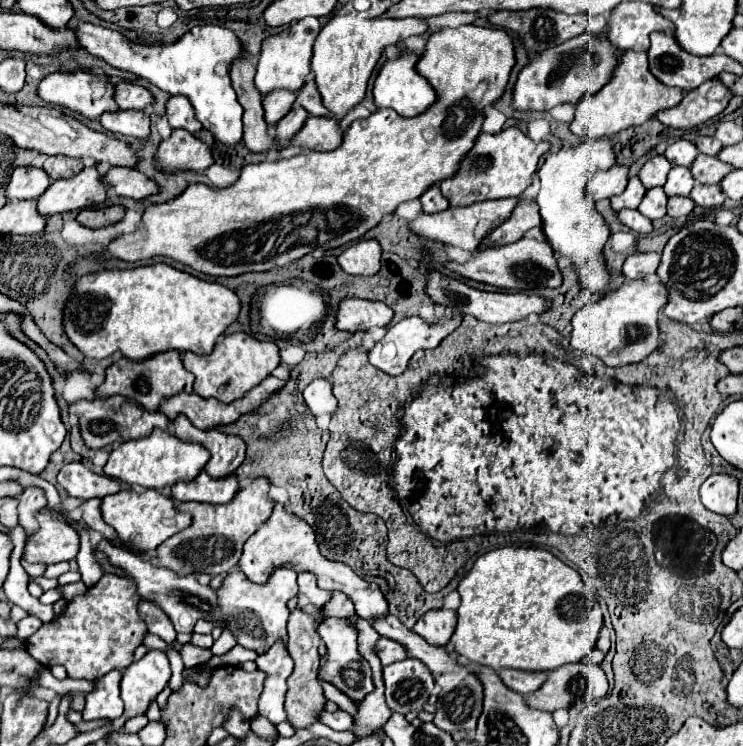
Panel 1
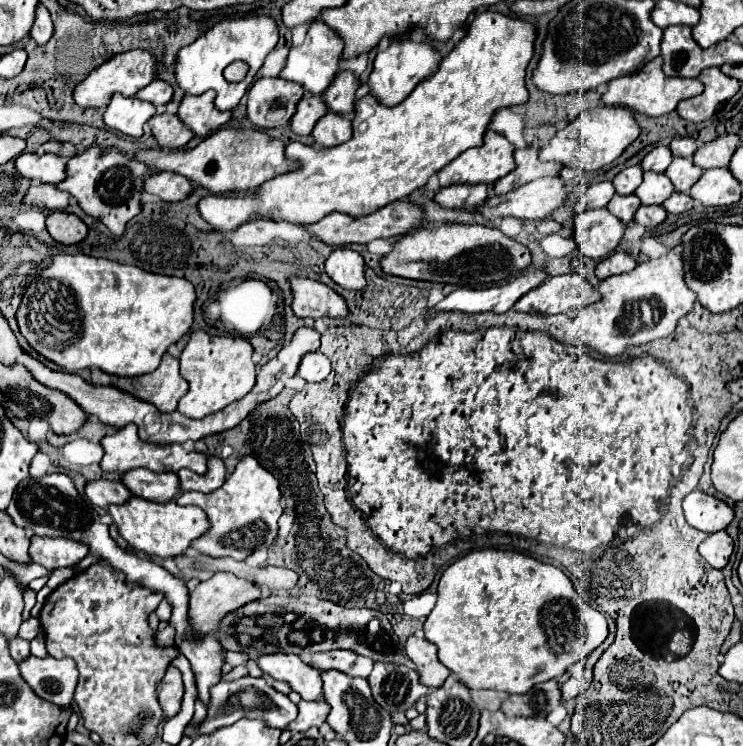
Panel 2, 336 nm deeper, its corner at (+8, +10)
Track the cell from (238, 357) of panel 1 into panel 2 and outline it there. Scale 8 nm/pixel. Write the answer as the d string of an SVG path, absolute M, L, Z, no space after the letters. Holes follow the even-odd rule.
M204 330L192 332L180 356L180 374L190 384L188 394L178 402L178 412L188 418L204 418L228 404L244 398L256 382L256 364L252 360L254 348L246 338L210 336Z

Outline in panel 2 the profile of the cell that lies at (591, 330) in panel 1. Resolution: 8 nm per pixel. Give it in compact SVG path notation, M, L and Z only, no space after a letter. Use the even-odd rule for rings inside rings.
M668 252L662 258L654 258L638 264L634 270L608 276L600 282L600 300L578 310L576 318L566 328L568 340L578 340L602 356L616 358L628 348L648 344L658 338L666 338L674 332L678 318L686 316L696 302L696 294L682 280L680 254Z

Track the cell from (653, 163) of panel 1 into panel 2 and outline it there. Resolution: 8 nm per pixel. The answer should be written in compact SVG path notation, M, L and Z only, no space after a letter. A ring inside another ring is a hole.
M630 166L630 168L624 168L622 172L618 172L614 178L616 192L618 194L636 192L636 188L642 184L642 174L644 174L644 170L640 166Z

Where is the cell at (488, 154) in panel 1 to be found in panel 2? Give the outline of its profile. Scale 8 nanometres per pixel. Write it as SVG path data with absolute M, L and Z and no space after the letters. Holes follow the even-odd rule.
M486 130L484 144L470 148L438 172L440 184L494 184L498 178L512 172L514 144L494 130Z

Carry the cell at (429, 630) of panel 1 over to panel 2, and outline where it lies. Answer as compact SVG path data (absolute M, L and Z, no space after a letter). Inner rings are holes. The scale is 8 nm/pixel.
M412 634L406 640L404 646L408 658L416 664L416 670L420 672L420 680L430 686L430 688L438 688L444 684L444 680L448 678L450 670L440 664L438 656L436 656L436 646L430 644L424 636L420 634Z

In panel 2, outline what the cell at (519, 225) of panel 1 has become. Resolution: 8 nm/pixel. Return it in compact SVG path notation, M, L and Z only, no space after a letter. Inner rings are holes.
M536 148L516 150L514 158L516 158L516 168L494 184L494 192L498 196L512 192L512 190L524 186L526 182L532 182L546 174L560 174L560 168L562 168L556 162L540 162Z

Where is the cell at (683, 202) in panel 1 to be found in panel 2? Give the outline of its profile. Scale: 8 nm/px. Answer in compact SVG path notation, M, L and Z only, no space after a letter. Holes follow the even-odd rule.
M652 204L652 206L640 206L636 210L636 216L634 220L646 228L652 228L652 226L658 226L662 220L666 218L666 210L658 204Z

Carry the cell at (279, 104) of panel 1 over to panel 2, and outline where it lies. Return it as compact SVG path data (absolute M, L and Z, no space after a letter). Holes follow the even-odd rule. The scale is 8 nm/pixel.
M260 78L248 90L248 118L258 128L274 128L290 122L304 88L282 78Z

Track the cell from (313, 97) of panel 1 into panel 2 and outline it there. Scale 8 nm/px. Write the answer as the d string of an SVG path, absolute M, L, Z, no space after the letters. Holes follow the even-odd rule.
M340 70L330 86L324 90L322 98L326 106L336 114L354 112L354 92L360 86L358 78L350 70Z

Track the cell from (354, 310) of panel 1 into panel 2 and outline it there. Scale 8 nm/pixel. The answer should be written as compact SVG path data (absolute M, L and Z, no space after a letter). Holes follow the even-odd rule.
M292 278L290 282L292 282L292 294L294 294L292 310L296 316L344 318L350 314L346 300L326 284L308 280L308 278Z

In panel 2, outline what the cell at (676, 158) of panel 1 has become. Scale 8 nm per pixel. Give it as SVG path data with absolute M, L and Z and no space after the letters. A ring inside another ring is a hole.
M656 146L652 148L644 160L642 160L642 168L644 170L654 170L654 172L664 172L668 168L668 164L672 162L672 150L668 146Z

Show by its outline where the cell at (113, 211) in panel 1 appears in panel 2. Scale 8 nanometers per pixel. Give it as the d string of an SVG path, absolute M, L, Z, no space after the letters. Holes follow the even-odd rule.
M52 212L46 218L46 228L50 236L60 244L78 244L88 234L88 226L76 214L66 212Z

